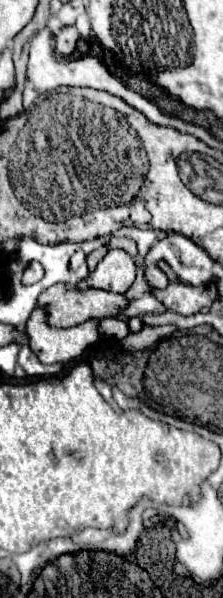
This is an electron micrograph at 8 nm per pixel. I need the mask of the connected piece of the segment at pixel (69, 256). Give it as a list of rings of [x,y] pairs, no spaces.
[[[32,238],[20,242],[20,270],[24,270],[28,260],[38,260],[46,274],[40,280],[40,292],[54,284],[74,286],[78,280],[86,278],[86,258],[84,244],[62,242],[58,246],[42,246]]]

